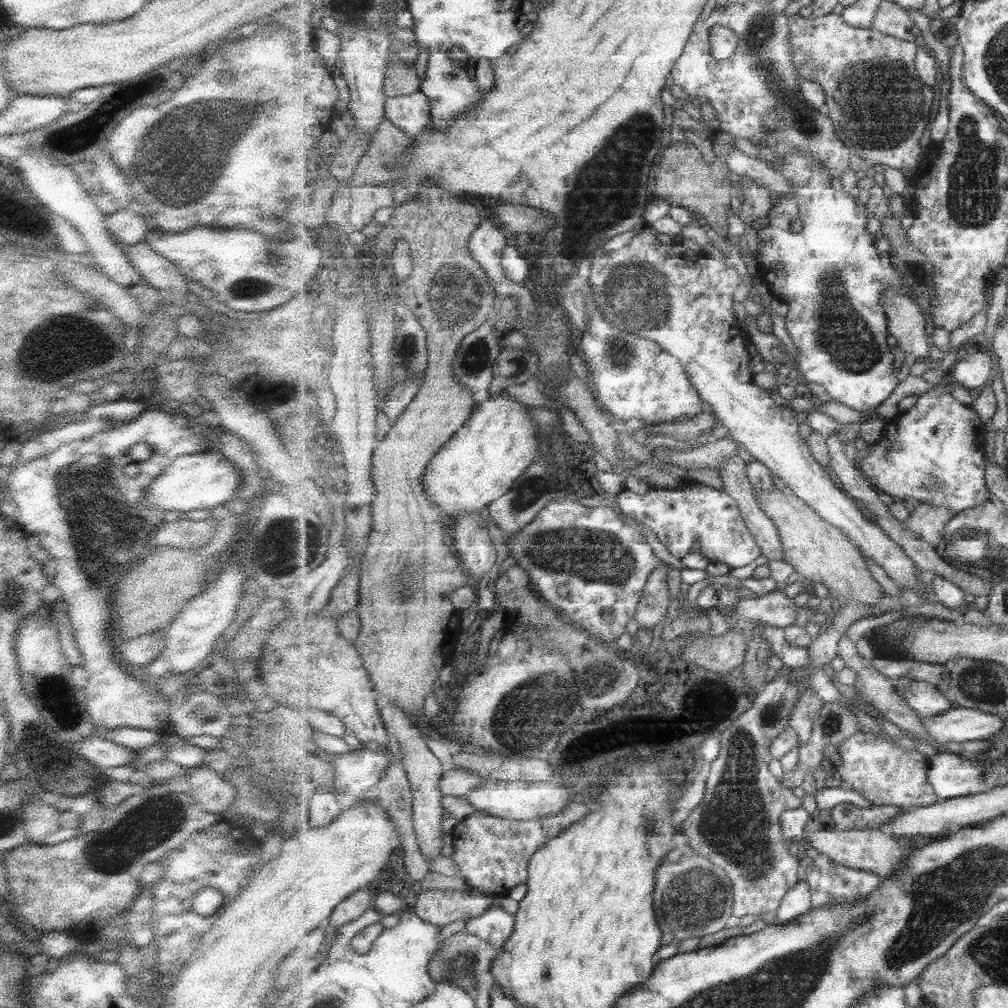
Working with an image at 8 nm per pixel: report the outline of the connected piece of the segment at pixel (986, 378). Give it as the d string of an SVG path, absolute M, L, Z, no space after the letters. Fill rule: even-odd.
M985 352L969 354L967 358L959 357L959 364L952 369L949 380L957 382L970 392L980 391L990 384L994 376L993 358Z

